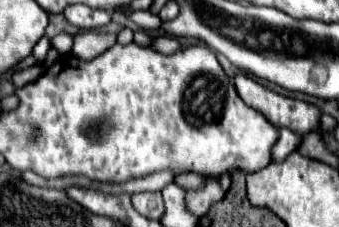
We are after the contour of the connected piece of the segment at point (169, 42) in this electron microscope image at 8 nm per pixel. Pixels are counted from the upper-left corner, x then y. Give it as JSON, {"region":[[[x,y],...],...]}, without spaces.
{"region":[[[161,34],[161,36],[155,40],[153,50],[161,52],[161,54],[173,54],[173,52],[181,50],[181,42],[179,42],[175,36],[165,36],[165,34]]]}

